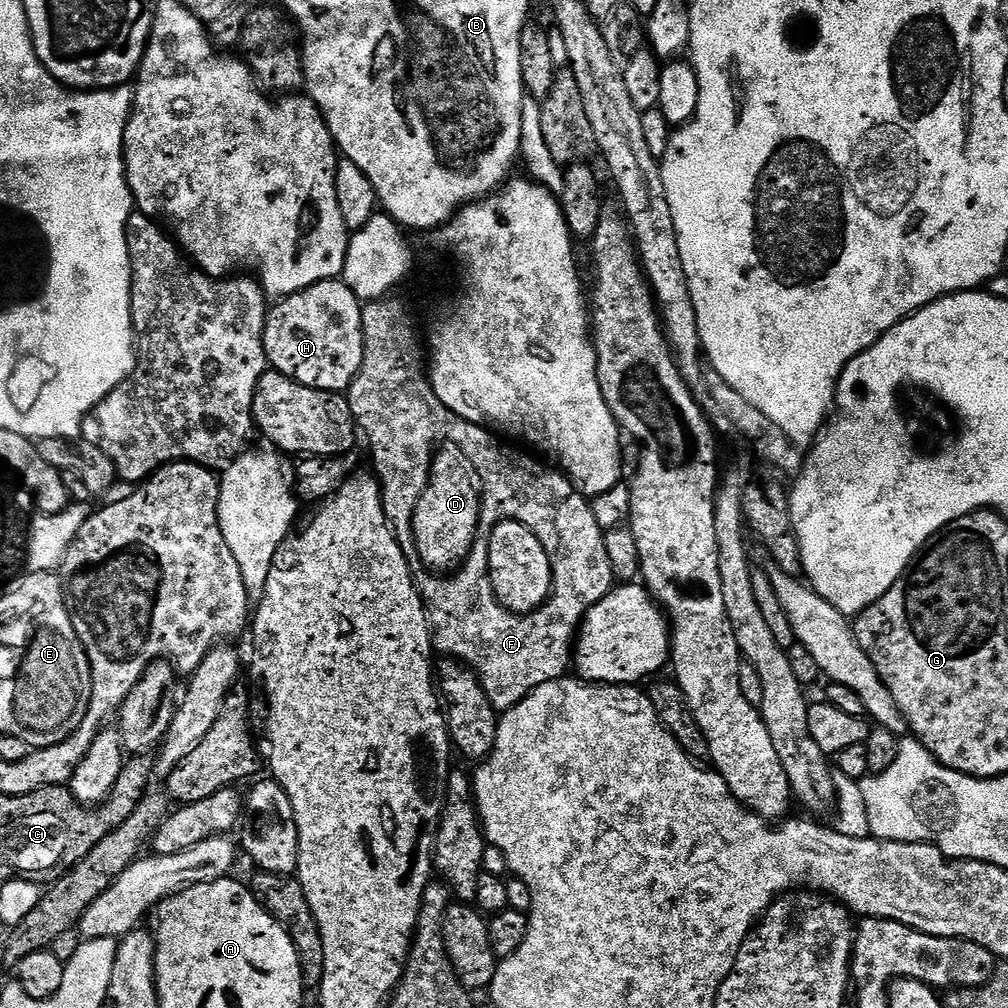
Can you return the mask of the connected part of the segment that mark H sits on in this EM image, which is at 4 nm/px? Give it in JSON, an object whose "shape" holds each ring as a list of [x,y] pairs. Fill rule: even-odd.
{"shape":[[[343,279],[323,280],[268,309],[264,323],[264,349],[275,371],[319,392],[347,393],[362,366],[362,301]]]}

